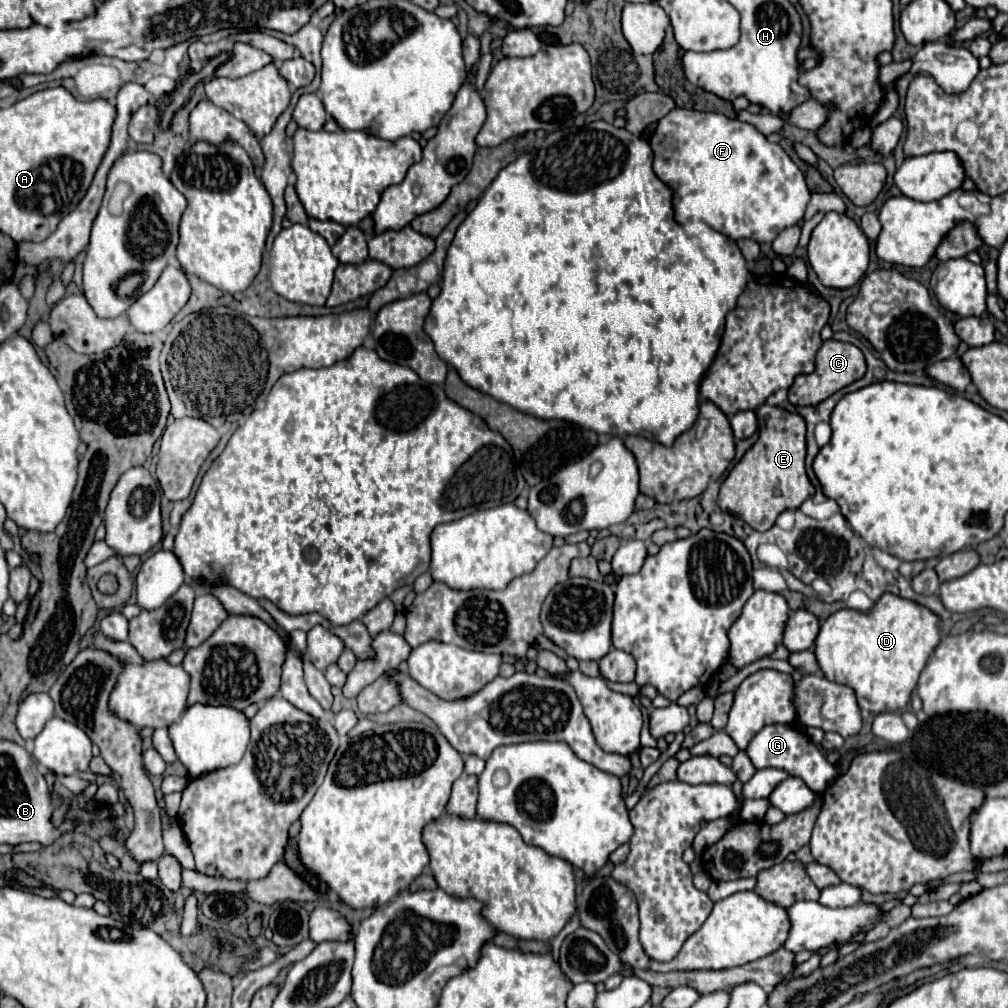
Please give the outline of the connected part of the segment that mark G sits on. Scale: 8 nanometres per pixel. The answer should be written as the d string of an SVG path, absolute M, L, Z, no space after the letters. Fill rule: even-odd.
M766 725L766 727L750 741L750 745L748 745L748 749L746 749L746 755L750 757L750 761L752 761L752 765L754 765L756 769L766 769L766 767L782 769L782 771L786 771L788 775L796 775L796 777L804 779L804 783L806 783L810 789L818 791L818 793L822 793L822 791L826 789L826 785L836 777L834 765L830 765L830 763L826 761L826 757L824 757L822 751L812 743L812 739L810 739L806 733L802 733L802 731L798 731L798 729L790 727L790 725Z

